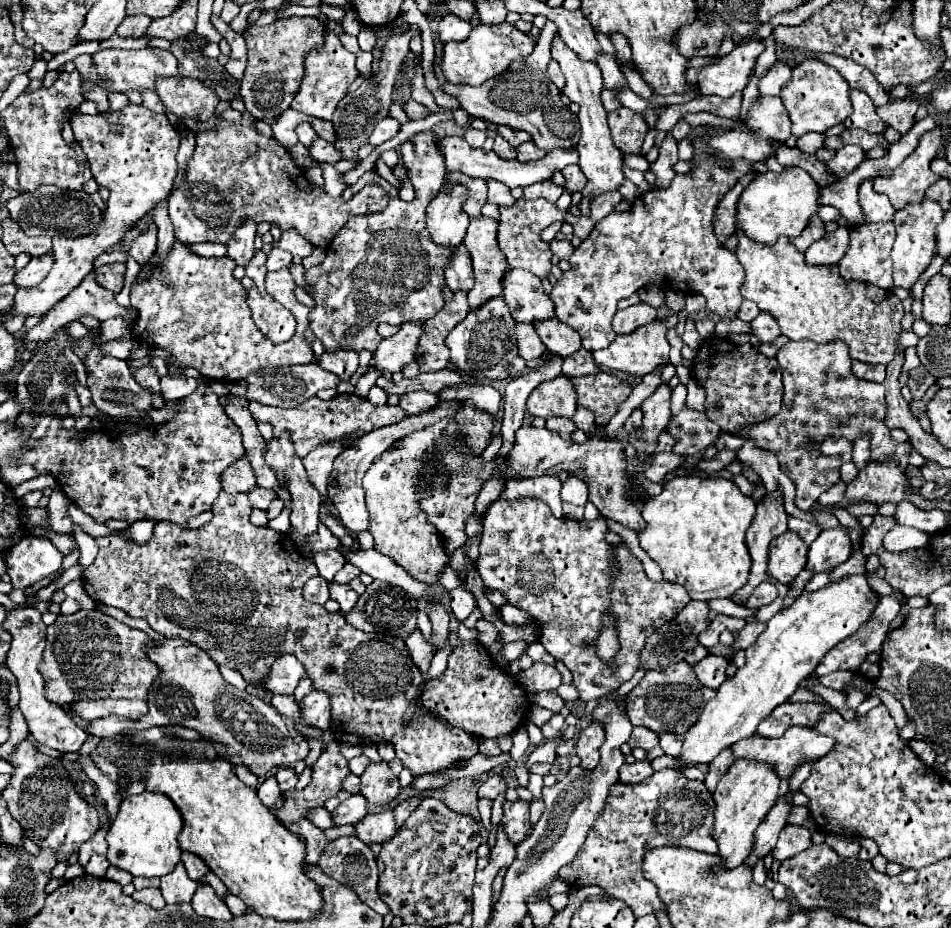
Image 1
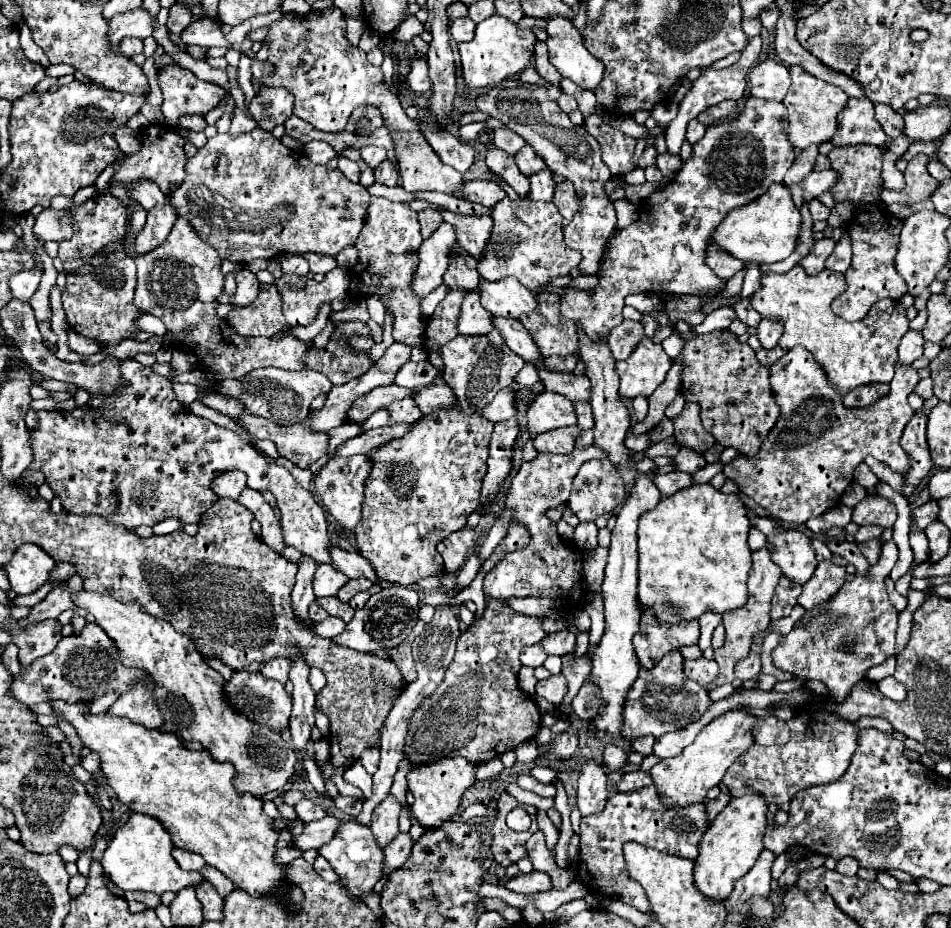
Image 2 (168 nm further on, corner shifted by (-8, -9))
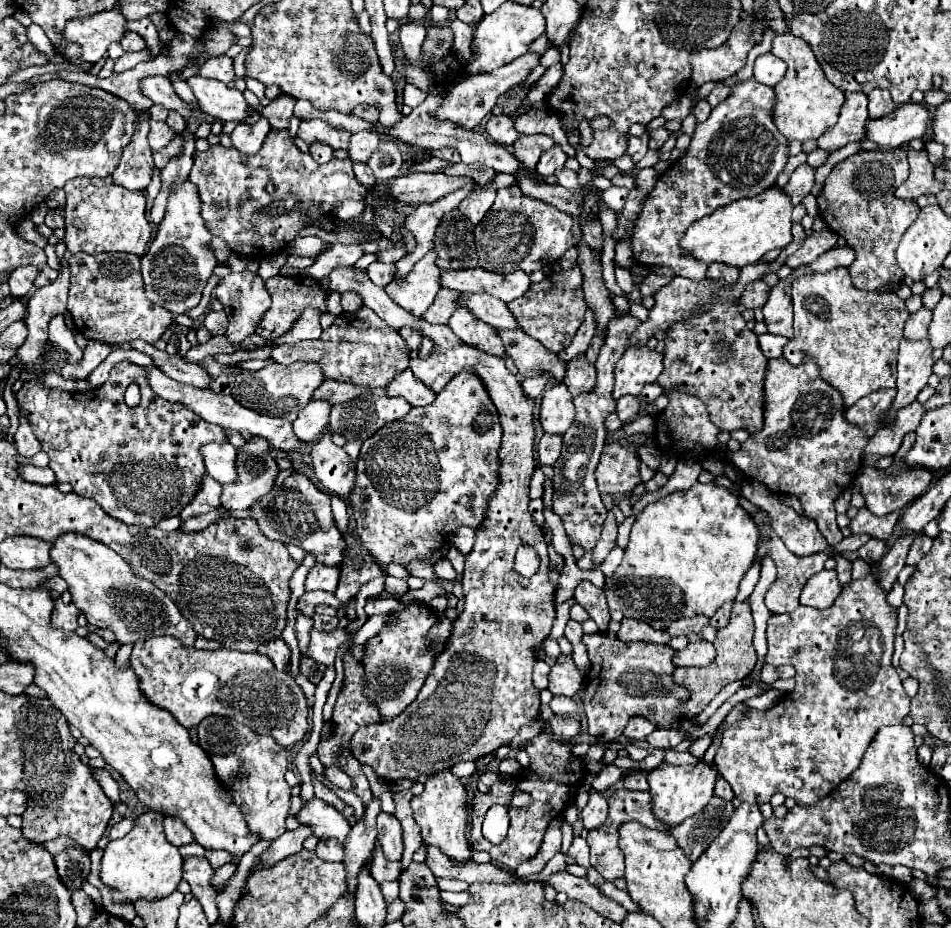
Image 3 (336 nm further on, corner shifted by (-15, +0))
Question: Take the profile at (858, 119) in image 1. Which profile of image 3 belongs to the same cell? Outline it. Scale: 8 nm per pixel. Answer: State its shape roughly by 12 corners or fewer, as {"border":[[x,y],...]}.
{"border":[[845,95],[839,121],[817,139],[833,153],[863,139],[867,95]]}

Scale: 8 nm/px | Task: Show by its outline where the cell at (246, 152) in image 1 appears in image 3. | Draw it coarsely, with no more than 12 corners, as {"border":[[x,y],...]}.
{"border":[[287,131],[195,151],[207,231],[267,257],[367,189]]}

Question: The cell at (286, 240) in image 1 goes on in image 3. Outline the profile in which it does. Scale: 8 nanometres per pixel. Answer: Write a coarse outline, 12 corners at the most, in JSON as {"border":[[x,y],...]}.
{"border":[[333,245],[303,273],[323,279],[337,265],[355,265],[361,245]]}

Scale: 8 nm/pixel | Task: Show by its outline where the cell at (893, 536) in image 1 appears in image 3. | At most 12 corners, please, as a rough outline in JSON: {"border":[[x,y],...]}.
{"border":[[871,573],[769,617],[795,689],[723,731],[739,801],[817,805],[909,715]]}

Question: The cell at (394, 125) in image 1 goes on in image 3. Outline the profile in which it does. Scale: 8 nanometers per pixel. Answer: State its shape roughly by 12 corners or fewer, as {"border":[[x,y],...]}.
{"border":[[373,131],[351,135],[349,159],[365,163],[381,137]]}

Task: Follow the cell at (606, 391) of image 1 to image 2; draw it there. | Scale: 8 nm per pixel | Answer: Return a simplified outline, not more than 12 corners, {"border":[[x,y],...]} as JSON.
{"border":[[536,362],[546,390],[568,396],[572,402],[590,400],[588,376],[548,372]]}

